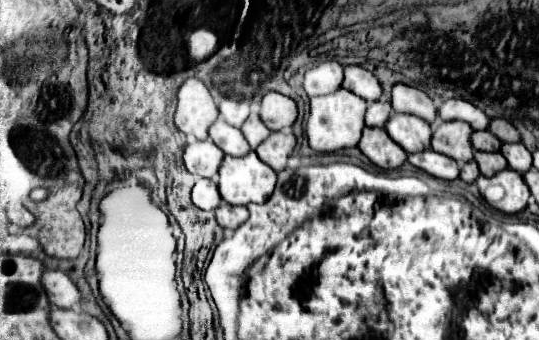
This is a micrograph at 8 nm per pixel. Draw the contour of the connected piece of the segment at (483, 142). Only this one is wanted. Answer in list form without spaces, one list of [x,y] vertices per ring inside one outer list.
[[[489,130],[473,132],[471,142],[473,142],[473,148],[475,148],[475,150],[483,150],[483,152],[499,152],[499,150],[501,150],[501,144],[503,144],[503,142],[501,142],[497,136],[493,136]]]

